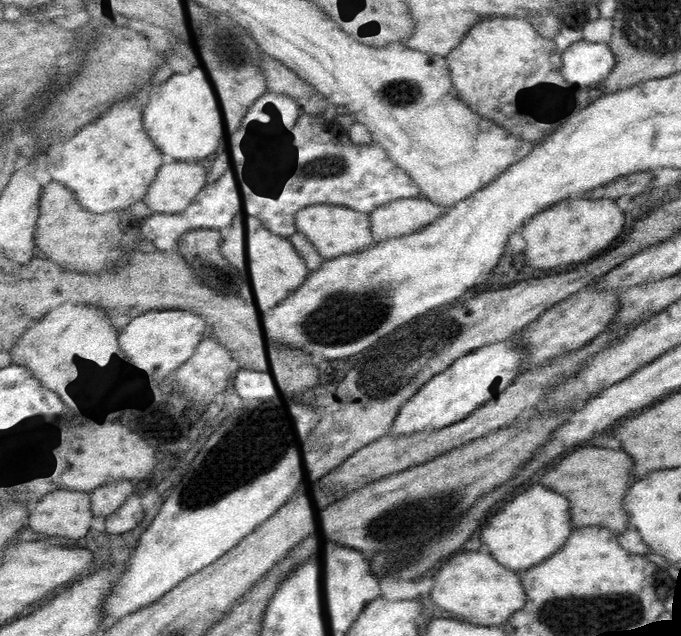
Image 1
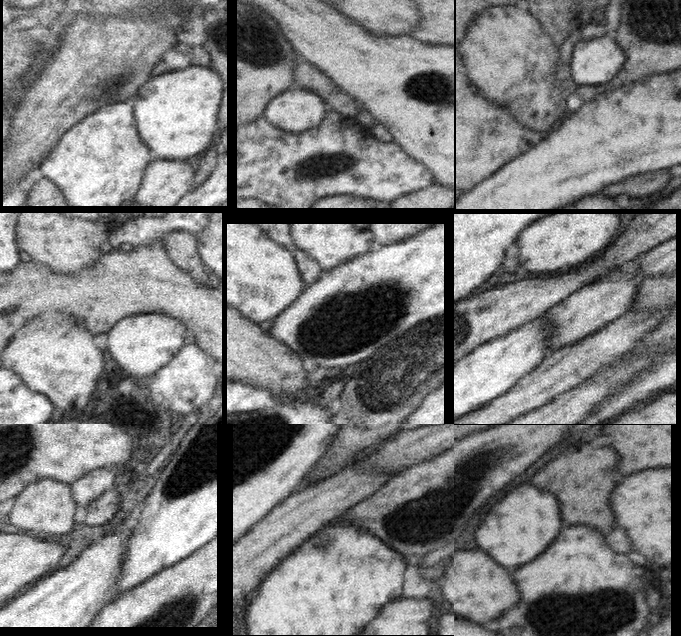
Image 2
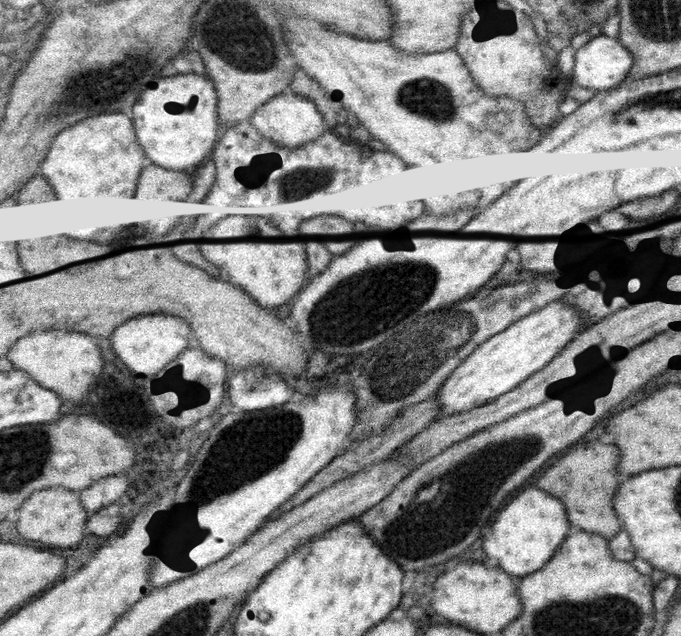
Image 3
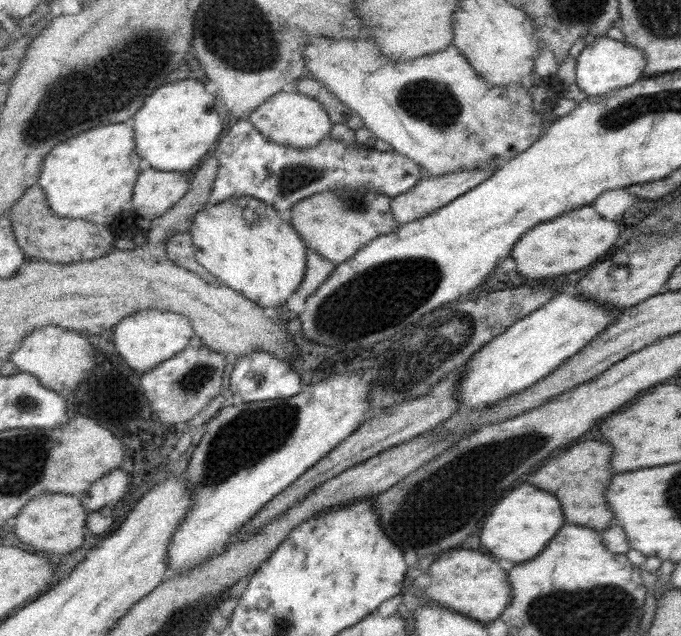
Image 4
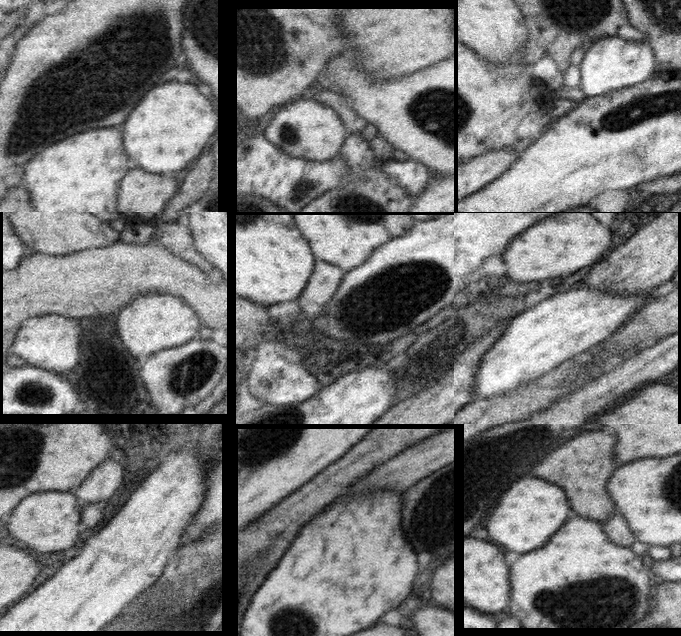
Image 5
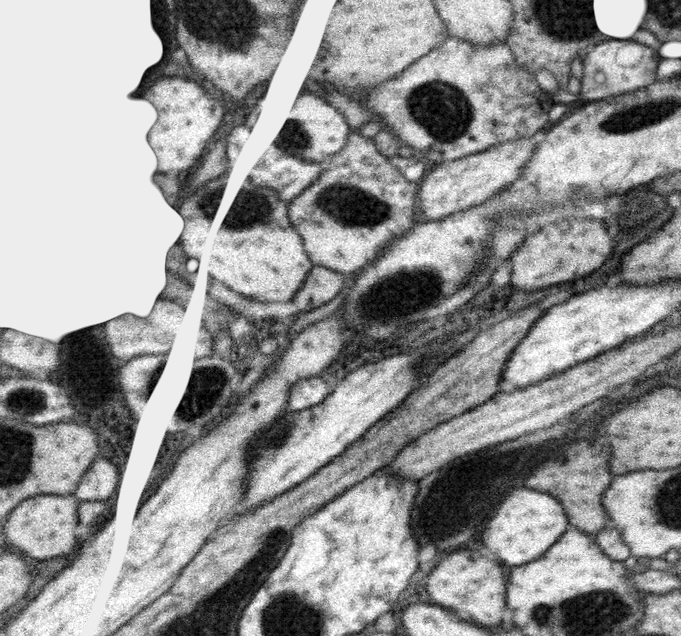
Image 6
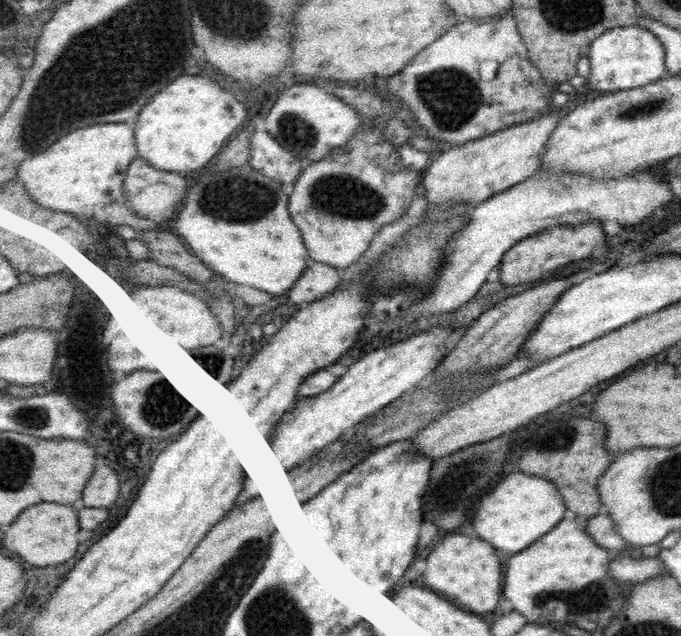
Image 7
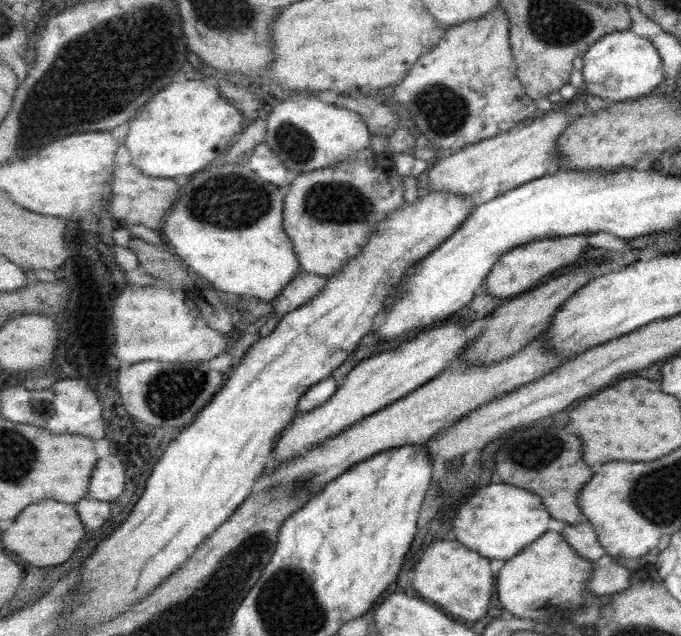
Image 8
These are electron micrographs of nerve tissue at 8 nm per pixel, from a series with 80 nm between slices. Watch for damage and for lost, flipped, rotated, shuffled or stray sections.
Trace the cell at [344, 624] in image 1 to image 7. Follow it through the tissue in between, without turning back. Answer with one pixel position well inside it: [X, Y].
[349, 546]

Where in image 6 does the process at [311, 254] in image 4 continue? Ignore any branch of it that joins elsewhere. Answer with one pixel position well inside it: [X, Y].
[324, 285]

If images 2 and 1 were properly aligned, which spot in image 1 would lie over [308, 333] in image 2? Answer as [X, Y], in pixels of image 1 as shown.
[309, 323]

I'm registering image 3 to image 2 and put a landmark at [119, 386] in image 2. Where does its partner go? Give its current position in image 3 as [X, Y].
[125, 387]

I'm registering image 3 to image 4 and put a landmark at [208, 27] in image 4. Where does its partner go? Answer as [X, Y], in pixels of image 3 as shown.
[208, 23]

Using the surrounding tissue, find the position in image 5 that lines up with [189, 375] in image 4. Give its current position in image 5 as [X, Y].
[191, 365]

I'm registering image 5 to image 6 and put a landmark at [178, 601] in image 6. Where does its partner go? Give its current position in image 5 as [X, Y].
[167, 593]

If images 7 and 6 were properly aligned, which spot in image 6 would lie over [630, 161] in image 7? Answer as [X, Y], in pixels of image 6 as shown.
[627, 170]

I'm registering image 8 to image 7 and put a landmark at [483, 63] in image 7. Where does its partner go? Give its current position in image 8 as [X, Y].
[471, 75]

